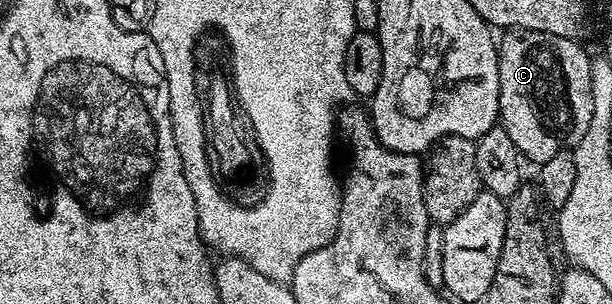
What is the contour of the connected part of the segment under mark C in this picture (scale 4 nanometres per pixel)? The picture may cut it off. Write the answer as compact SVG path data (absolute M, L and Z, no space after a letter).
M509 29L508 34L498 42L498 104L500 105L499 125L510 132L510 140L518 152L533 164L550 160L558 152L572 150L586 136L592 115L592 58L574 38L550 36L546 32Z

